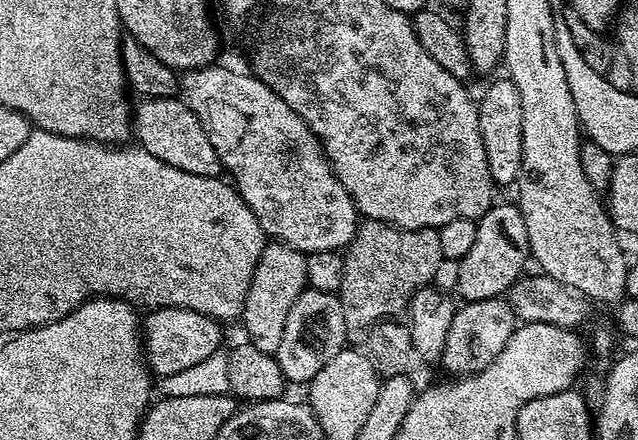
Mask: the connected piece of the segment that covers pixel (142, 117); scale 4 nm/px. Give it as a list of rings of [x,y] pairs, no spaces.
[[[146,98],[138,103],[132,114],[132,134],[138,139],[136,142],[140,148],[148,151],[155,159],[161,159],[191,175],[211,178],[222,174],[223,168],[216,149],[211,145],[195,113],[180,98]]]

